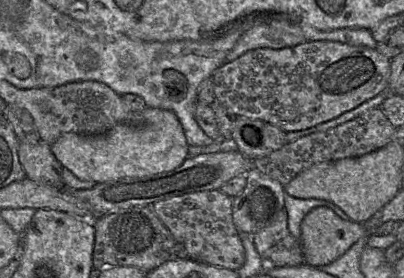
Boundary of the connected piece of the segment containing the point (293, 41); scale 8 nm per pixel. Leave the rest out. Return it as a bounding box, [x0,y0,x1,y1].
[225,21,307,62]

